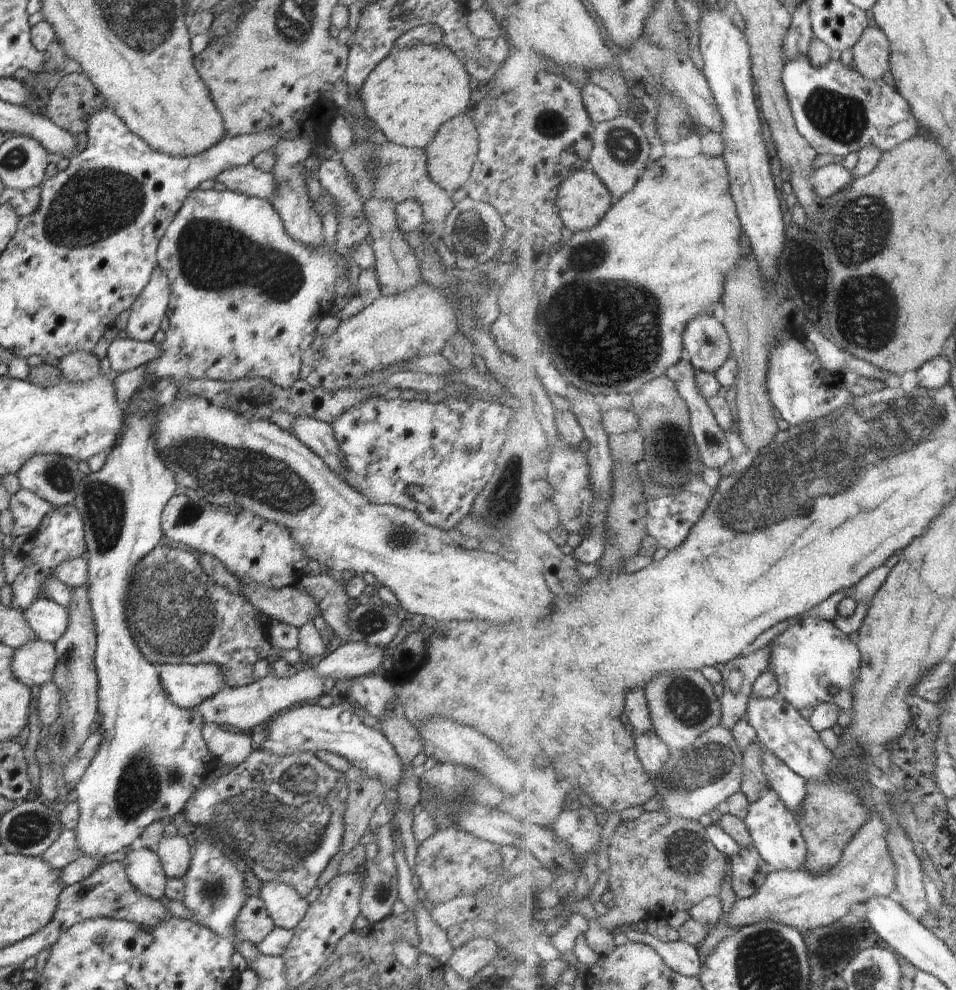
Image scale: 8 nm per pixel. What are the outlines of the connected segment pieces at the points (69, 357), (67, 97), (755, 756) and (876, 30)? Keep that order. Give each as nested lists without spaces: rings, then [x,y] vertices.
[[[77,351],[62,356],[57,368],[69,382],[88,382],[99,374],[101,370],[99,364],[100,361],[92,353]]]
[[[71,73],[61,78],[56,88],[51,91],[48,100],[43,103],[42,110],[47,117],[58,128],[66,130],[77,137],[79,134],[86,132],[86,124],[88,121],[80,120],[80,118],[70,118],[70,110],[72,102],[76,102],[81,98],[81,103],[85,111],[92,115],[98,112],[100,108],[108,108],[106,106],[106,98],[102,93],[88,80],[88,76],[81,73]]]
[[[756,740],[752,746],[745,750],[747,771],[744,772],[742,791],[748,796],[751,803],[756,803],[764,798],[766,792],[770,792],[771,783],[764,771],[767,747]]]
[[[881,27],[868,28],[853,51],[855,67],[868,80],[884,80],[884,74],[892,71],[892,44]]]

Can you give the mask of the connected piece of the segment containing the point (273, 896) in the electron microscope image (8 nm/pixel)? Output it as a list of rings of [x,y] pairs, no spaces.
[[[266,882],[260,888],[260,897],[275,927],[294,930],[306,916],[307,900],[282,882]]]

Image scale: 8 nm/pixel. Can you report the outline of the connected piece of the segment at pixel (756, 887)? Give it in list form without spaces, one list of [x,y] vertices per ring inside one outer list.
[[[755,845],[741,848],[741,852],[732,857],[731,870],[737,899],[751,898],[757,894],[773,871]]]

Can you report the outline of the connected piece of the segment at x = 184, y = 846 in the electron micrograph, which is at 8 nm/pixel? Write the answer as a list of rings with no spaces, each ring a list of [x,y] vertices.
[[[182,836],[162,838],[156,852],[162,862],[163,872],[167,878],[184,878],[192,859],[190,839]]]

